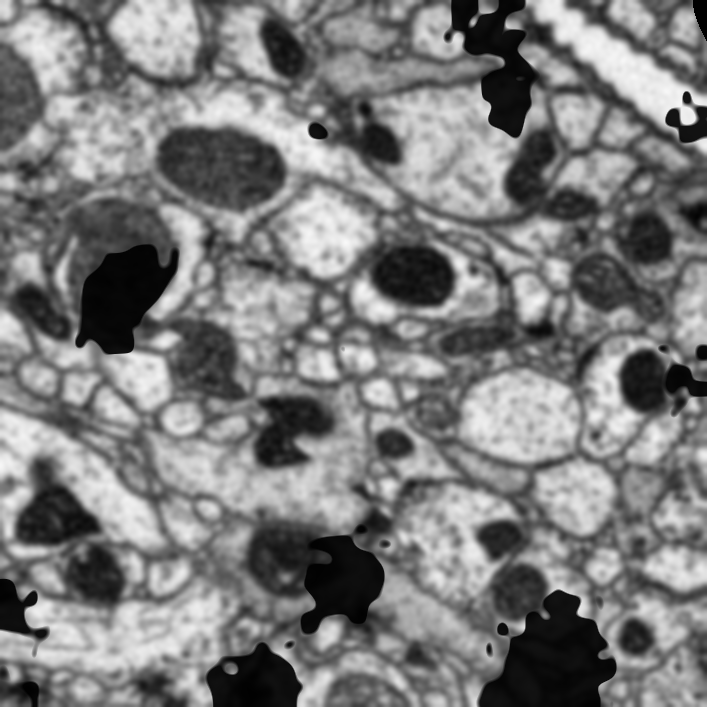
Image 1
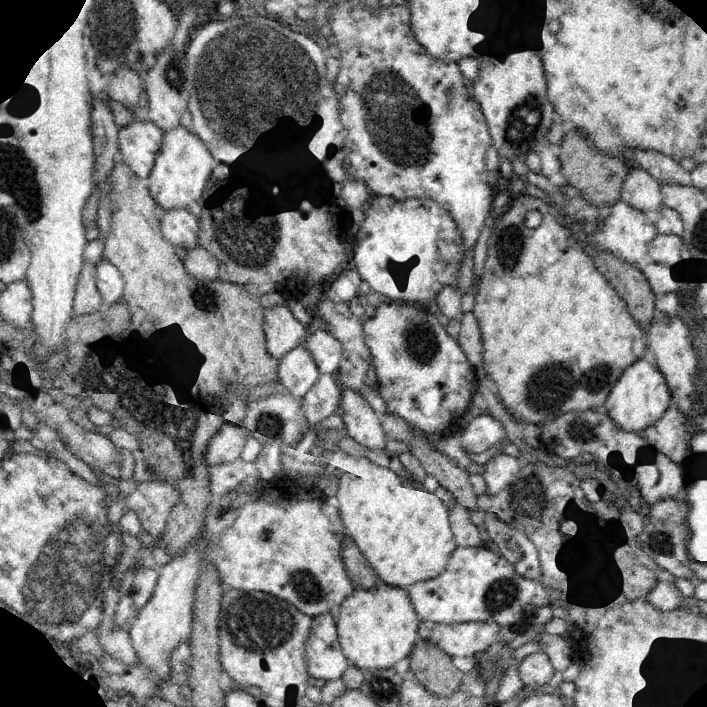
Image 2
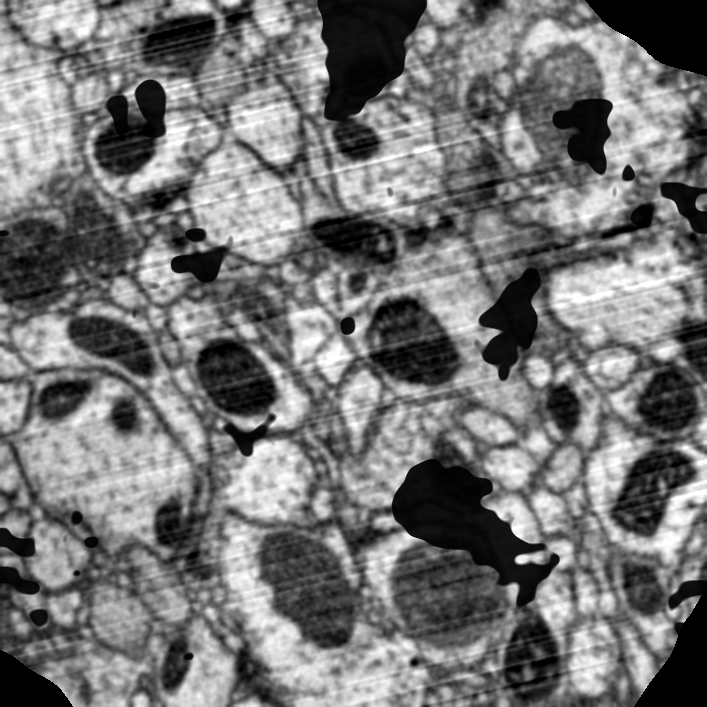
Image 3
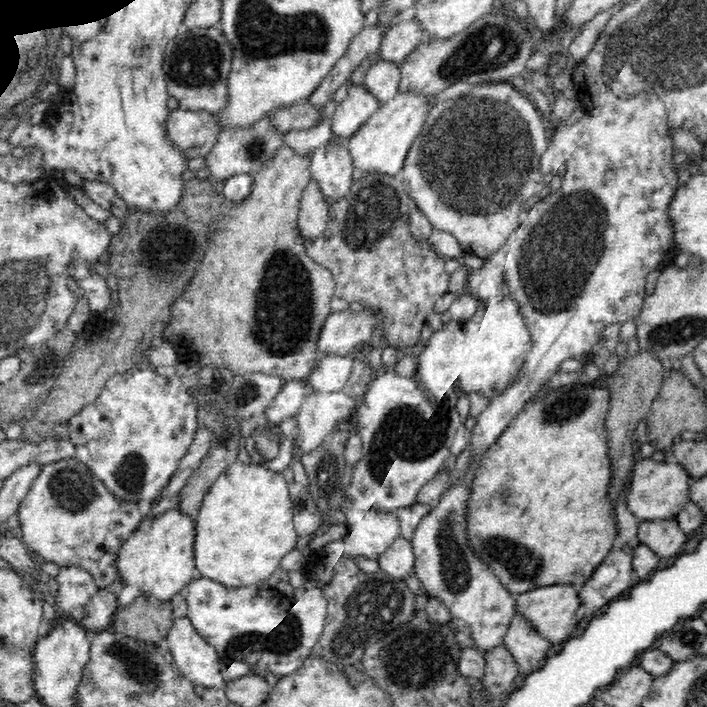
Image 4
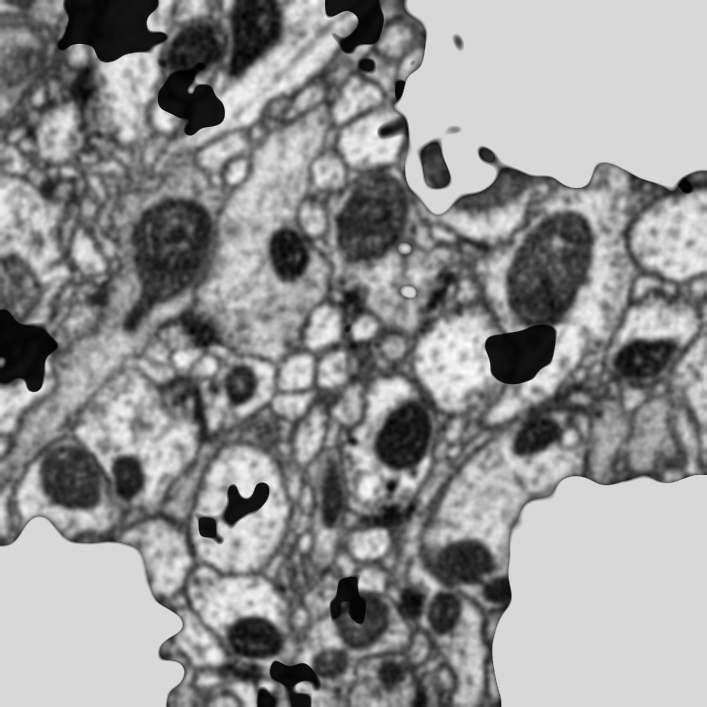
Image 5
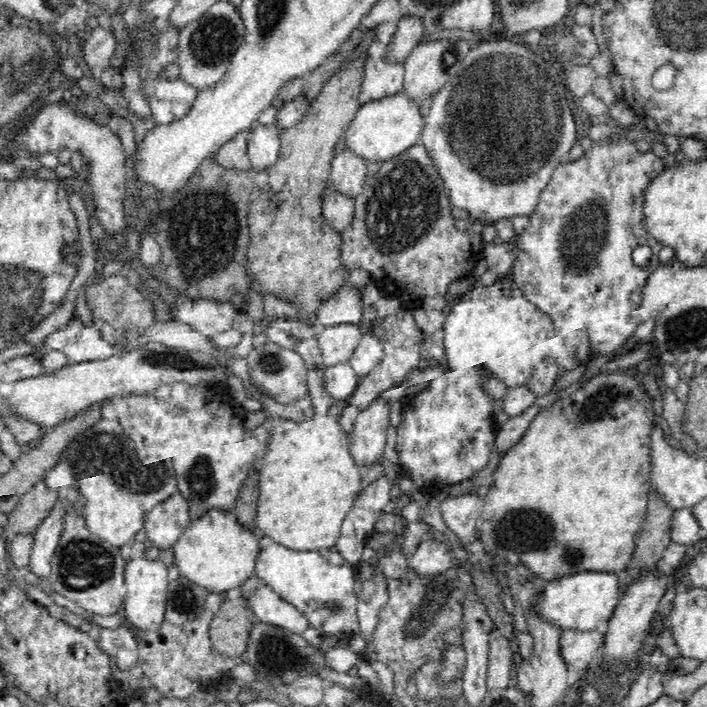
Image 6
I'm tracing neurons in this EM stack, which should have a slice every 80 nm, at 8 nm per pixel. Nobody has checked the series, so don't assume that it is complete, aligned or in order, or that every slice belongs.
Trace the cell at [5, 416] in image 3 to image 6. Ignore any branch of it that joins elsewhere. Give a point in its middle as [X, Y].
[581, 601]

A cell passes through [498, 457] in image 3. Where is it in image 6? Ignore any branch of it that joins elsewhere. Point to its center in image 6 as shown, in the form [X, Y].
[349, 174]

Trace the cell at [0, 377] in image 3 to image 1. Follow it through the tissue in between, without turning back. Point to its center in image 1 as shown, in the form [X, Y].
[618, 128]

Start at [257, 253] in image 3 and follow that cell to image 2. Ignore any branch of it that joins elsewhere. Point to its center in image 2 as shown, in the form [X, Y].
[399, 520]

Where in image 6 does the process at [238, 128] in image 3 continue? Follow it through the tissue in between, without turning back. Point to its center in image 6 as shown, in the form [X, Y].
[216, 551]

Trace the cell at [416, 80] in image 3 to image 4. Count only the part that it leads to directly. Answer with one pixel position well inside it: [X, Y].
[18, 486]

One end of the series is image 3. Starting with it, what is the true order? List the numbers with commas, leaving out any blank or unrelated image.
3, 4, 1, 5, 2, 6

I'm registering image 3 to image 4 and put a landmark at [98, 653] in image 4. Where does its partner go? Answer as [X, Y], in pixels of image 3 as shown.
[211, 10]

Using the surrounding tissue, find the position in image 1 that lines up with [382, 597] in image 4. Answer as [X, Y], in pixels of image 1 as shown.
[591, 274]

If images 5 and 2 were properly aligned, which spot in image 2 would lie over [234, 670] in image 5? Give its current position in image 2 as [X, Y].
[514, 630]

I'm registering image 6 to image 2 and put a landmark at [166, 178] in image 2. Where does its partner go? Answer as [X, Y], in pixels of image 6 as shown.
[380, 117]

